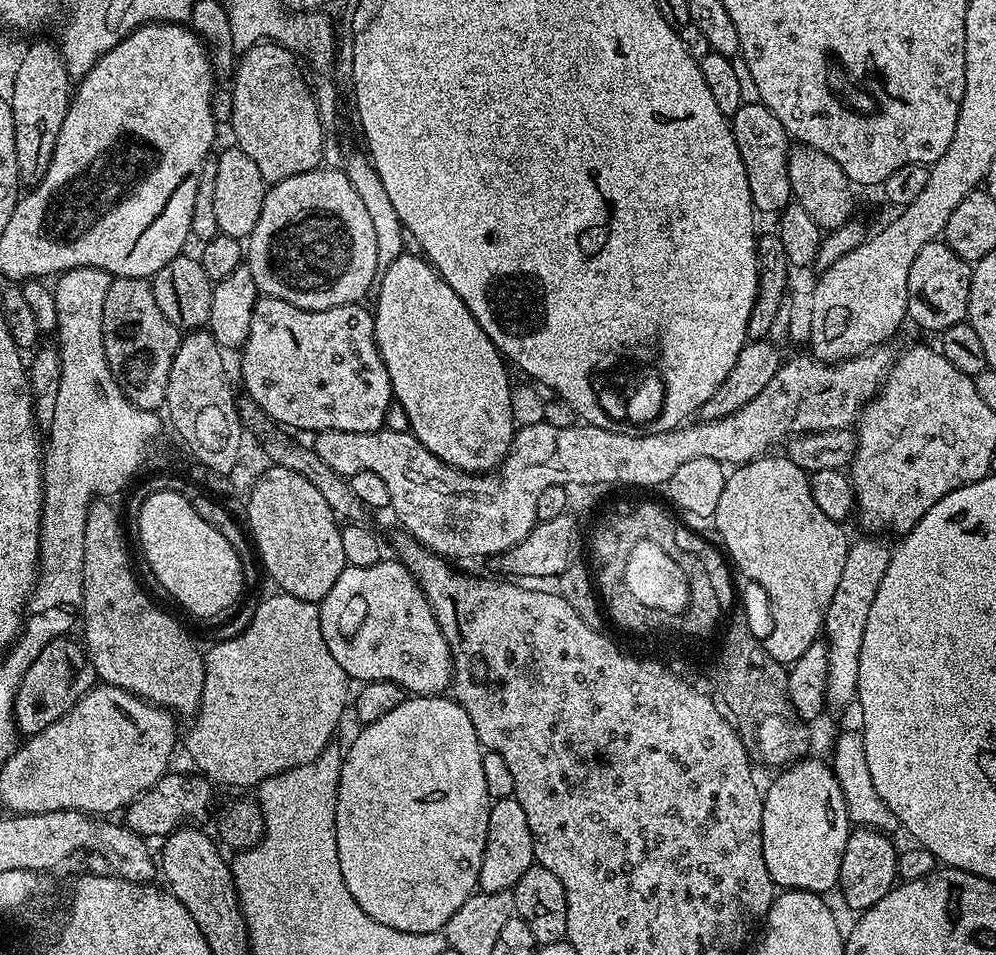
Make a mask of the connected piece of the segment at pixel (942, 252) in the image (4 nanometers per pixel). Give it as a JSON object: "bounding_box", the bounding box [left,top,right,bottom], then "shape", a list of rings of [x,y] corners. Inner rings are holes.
{"bounding_box":[906,240,973,334],"shape":[[[931,240],[922,246],[922,250],[918,250],[918,258],[914,258],[914,266],[910,266],[910,278],[906,282],[907,319],[933,334],[944,332],[955,324],[965,323],[968,319],[972,270],[973,265],[969,261],[954,254],[954,250],[950,250],[950,246],[940,240]]]}

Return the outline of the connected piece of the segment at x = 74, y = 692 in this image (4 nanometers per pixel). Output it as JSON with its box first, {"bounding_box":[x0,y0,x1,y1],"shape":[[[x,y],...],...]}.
{"bounding_box":[14,638,97,737],"shape":[[[72,638],[51,640],[42,654],[30,662],[30,670],[26,670],[22,682],[16,688],[14,718],[17,729],[25,737],[36,736],[46,730],[50,722],[58,722],[58,718],[67,716],[69,710],[94,687],[97,680],[83,643],[76,641],[75,644]]]}

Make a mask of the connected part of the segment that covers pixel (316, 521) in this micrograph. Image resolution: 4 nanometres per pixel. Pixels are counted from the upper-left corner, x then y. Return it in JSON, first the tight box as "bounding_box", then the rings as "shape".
{"bounding_box":[246,466,346,602],"shape":[[[268,466],[256,477],[256,484],[246,499],[248,505],[247,531],[258,557],[259,563],[268,571],[268,576],[277,584],[279,591],[286,596],[299,600],[319,602],[330,594],[330,586],[338,582],[338,574],[346,567],[344,551],[342,550],[341,521],[326,506],[326,498],[311,482],[306,482],[302,474],[294,470]]]}

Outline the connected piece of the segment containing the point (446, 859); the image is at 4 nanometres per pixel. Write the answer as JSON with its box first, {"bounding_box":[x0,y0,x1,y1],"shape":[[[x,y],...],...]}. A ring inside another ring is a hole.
{"bounding_box":[336,694,490,934],"shape":[[[444,694],[435,696],[409,695],[390,714],[382,714],[378,722],[370,722],[359,729],[361,732],[352,740],[348,752],[343,753],[340,762],[340,781],[338,782],[338,798],[336,799],[336,830],[338,844],[338,866],[342,866],[342,878],[346,882],[346,890],[382,926],[390,926],[394,930],[402,930],[410,934],[426,934],[441,931],[446,922],[477,891],[480,883],[480,867],[482,854],[486,846],[486,830],[488,829],[488,810],[490,797],[486,790],[486,778],[482,775],[482,758],[484,752],[480,747],[480,739],[474,730],[474,722],[470,722],[470,714],[455,699]]]}

